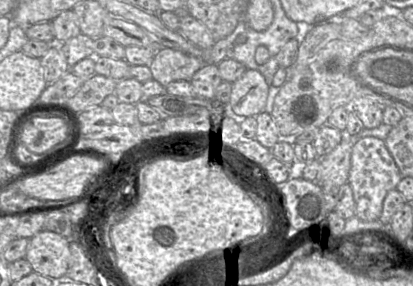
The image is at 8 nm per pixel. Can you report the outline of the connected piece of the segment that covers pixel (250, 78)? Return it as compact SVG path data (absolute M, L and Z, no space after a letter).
M250 70L232 83L230 100L224 105L224 116L245 119L265 110L270 86L258 70Z

